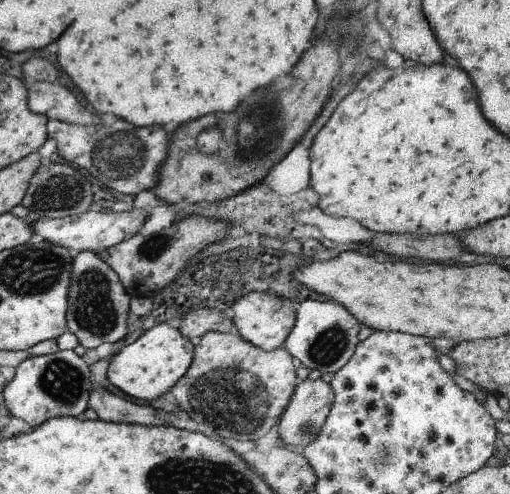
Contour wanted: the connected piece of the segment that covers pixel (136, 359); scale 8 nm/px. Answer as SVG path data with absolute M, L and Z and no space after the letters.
M169 322L153 324L151 328L143 330L135 342L123 344L117 354L109 358L107 380L125 396L145 402L161 398L161 394L171 392L171 386L177 384L177 380L189 368L193 358L193 344L195 342L189 342L185 336L181 336L177 326L171 326Z

